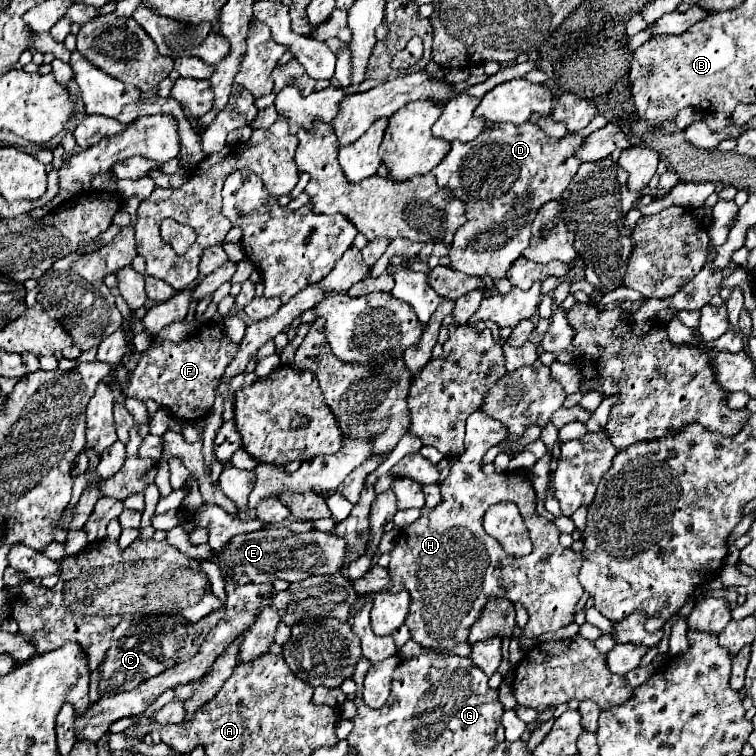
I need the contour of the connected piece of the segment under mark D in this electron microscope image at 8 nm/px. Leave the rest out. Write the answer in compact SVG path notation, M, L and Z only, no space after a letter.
M530 121L512 125L512 123L496 123L488 129L484 129L474 141L462 143L462 141L452 141L452 147L448 155L438 163L438 167L432 171L438 187L450 187L454 195L462 201L466 201L466 217L468 223L462 225L454 241L450 245L450 267L474 275L480 279L500 279L506 277L506 271L510 265L522 255L522 251L530 243L530 223L546 201L558 199L560 193L568 187L572 181L576 169L580 167L580 161L574 157L574 149L584 143L582 137L578 135L566 135L562 139L546 137L542 129Z

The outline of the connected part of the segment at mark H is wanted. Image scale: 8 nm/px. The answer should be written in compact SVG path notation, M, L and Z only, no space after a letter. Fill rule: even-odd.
M482 409L468 415L464 439L466 453L458 457L450 467L450 475L440 483L440 505L436 505L436 509L424 505L420 517L400 531L396 545L390 551L390 589L408 589L412 601L404 624L412 639L422 647L448 649L466 641L468 629L476 621L488 595L505 597L506 594L506 599L524 605L530 617L523 629L526 638L536 639L542 633L556 631L574 621L574 607L584 595L584 589L578 583L582 555L562 547L558 543L560 531L556 525L536 515L536 493L528 475L482 473L482 455L490 447L498 445L506 433L504 423L488 417ZM500 501L512 501L518 505L530 537L534 537L534 551L528 557L508 557L502 545L484 531L482 517L486 509Z

